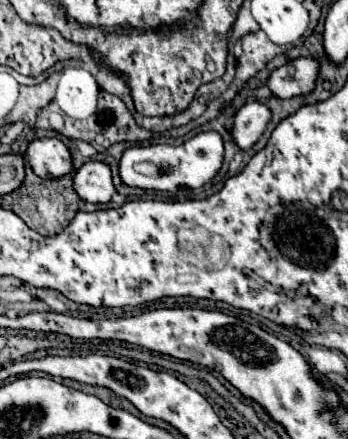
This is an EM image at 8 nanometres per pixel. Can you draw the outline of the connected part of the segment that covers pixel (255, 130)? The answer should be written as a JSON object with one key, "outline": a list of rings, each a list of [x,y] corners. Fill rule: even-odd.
{"outline":[[[248,100],[234,118],[234,140],[242,150],[248,150],[258,142],[270,122],[270,108],[260,100]]]}

